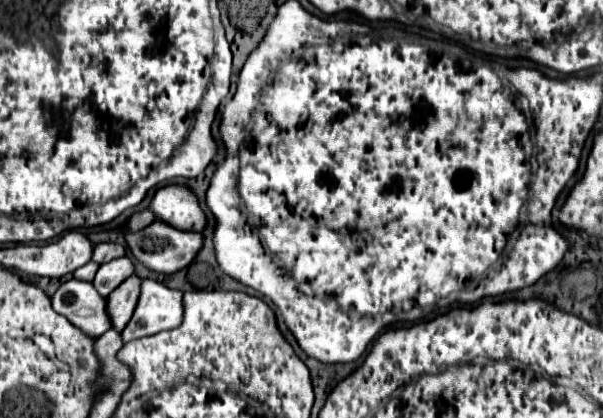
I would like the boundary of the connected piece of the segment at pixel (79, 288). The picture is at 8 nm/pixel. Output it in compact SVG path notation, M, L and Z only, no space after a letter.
M69 279L51 297L53 309L67 317L85 335L97 339L101 333L111 329L105 313L105 299L95 291L91 283Z

